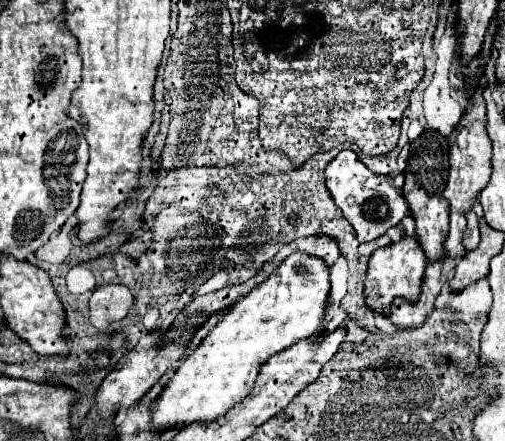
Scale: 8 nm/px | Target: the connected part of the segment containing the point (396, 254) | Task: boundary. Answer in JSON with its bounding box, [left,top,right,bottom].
[364,235,426,313]

